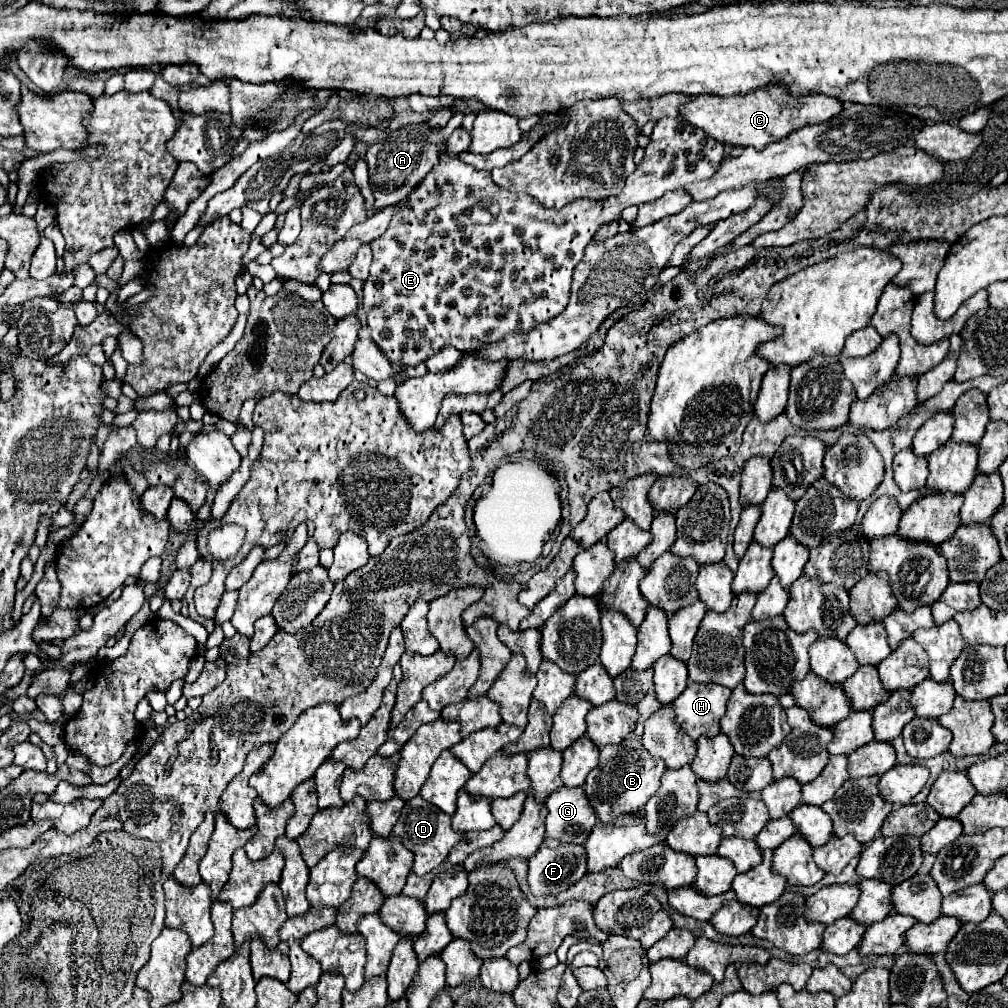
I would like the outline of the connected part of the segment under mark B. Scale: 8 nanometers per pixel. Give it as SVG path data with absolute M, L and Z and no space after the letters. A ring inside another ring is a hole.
M625 738L623 744L619 746L601 748L599 764L589 772L583 788L595 816L601 822L609 824L619 816L637 814L643 808L643 804L649 800L649 796L657 792L663 772L665 772L665 764L661 764L661 760L653 760L649 752L645 752L641 740Z

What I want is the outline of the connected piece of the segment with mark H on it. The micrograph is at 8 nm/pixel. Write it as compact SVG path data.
M693 684L683 690L681 696L673 700L673 710L677 716L677 724L697 742L701 736L717 736L721 734L719 720L727 712L727 702L731 698L729 688L719 684Z

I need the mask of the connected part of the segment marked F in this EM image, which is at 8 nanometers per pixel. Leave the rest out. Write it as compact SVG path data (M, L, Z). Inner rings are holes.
M543 840L535 856L529 858L527 882L533 896L555 896L569 890L587 874L585 848Z

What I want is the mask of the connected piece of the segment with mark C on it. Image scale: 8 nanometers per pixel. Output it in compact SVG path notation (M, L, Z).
M773 84L773 88L759 88L757 92L749 92L745 96L741 94L697 96L689 100L685 106L681 106L681 116L723 144L765 148L771 142L783 140L797 128L809 126L809 122L825 122L831 116L837 116L841 112L841 104L843 102L833 100L833 96L819 96L819 94L805 94L793 98L785 94L783 88L777 88L777 84Z

